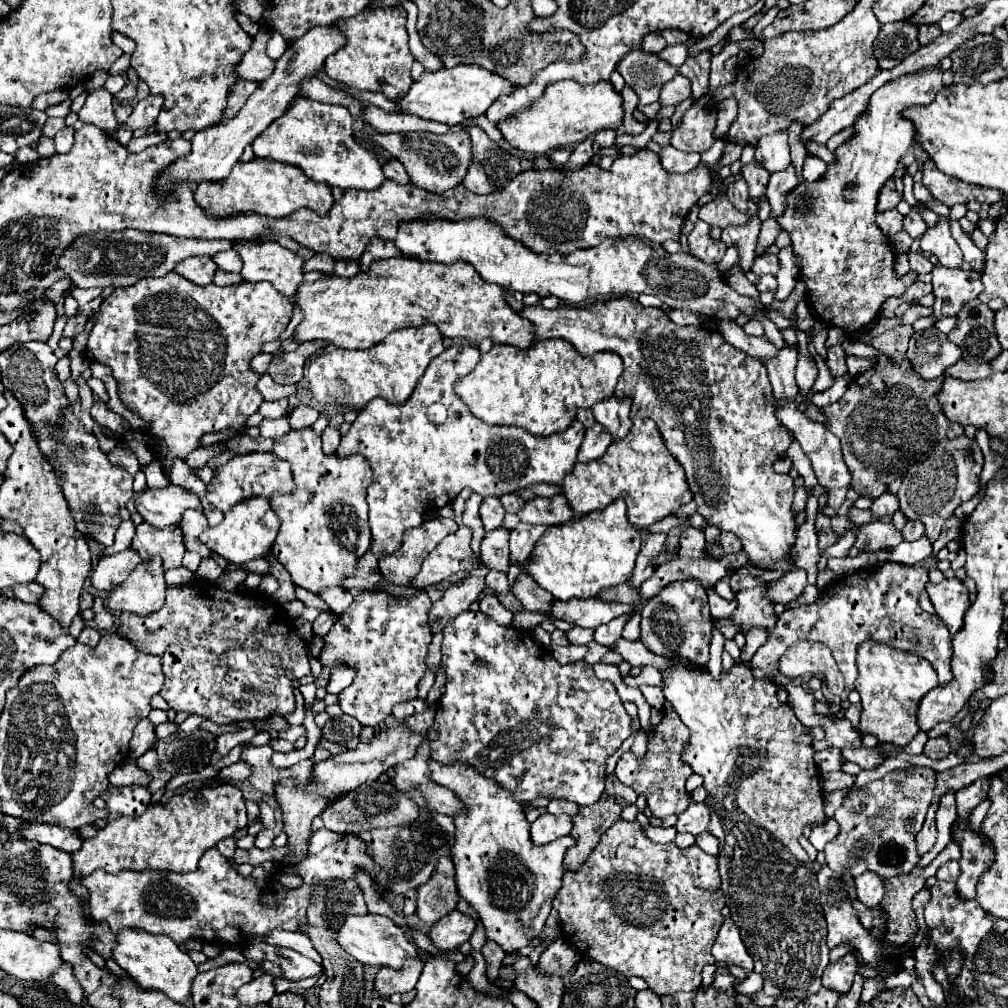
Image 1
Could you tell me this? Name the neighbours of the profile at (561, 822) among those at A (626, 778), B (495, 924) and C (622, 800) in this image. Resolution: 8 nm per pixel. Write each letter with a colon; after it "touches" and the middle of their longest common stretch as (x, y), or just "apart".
A: apart
B: touches (546, 843)
C: touches (572, 825)

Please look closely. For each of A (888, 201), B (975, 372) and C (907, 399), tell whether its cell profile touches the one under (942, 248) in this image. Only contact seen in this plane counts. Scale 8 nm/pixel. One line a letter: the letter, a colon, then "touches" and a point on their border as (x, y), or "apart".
A: apart
B: apart
C: apart

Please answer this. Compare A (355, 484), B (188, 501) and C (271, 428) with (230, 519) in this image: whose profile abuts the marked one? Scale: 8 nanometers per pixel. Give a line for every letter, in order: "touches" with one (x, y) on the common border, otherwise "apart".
A: touches (280, 522)
B: apart
C: apart

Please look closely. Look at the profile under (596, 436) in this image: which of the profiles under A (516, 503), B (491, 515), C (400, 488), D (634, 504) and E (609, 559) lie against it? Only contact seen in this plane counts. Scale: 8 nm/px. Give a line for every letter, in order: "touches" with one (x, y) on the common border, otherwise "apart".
A: apart
B: apart
C: touches (580, 445)
D: touches (598, 457)
E: apart

